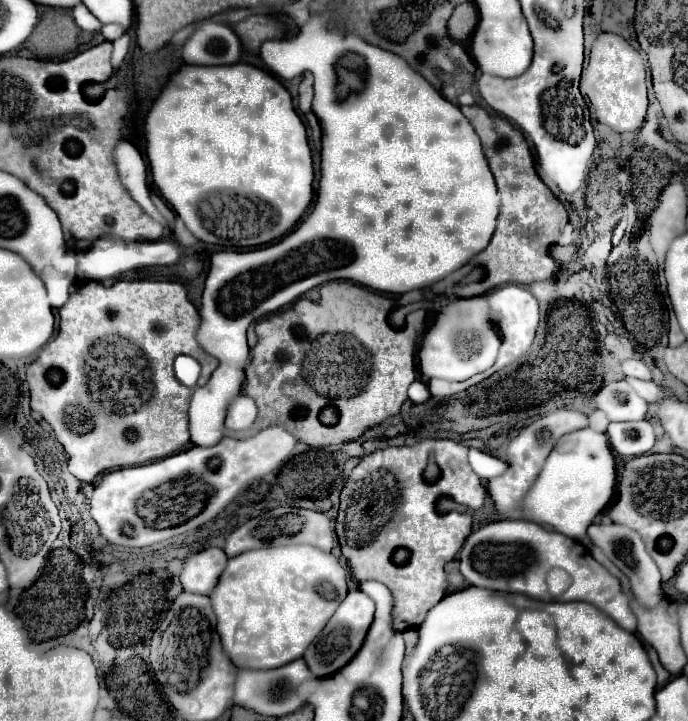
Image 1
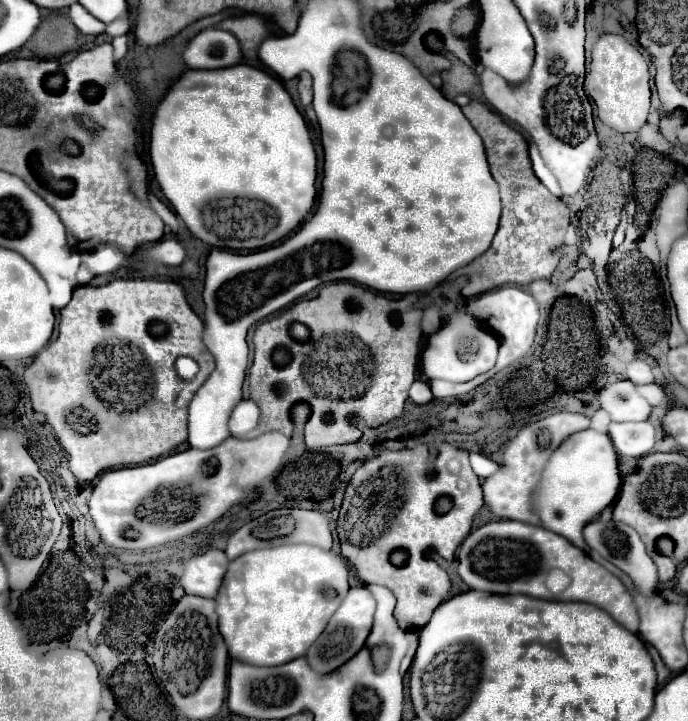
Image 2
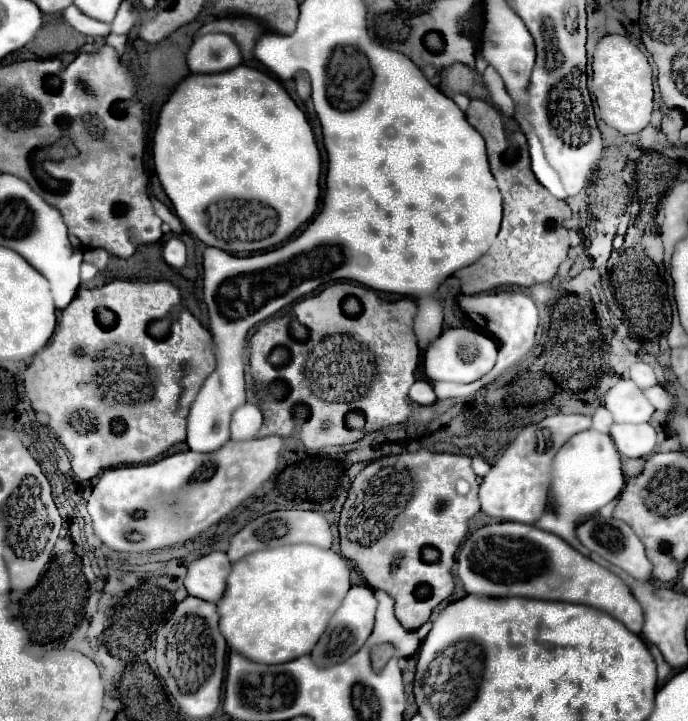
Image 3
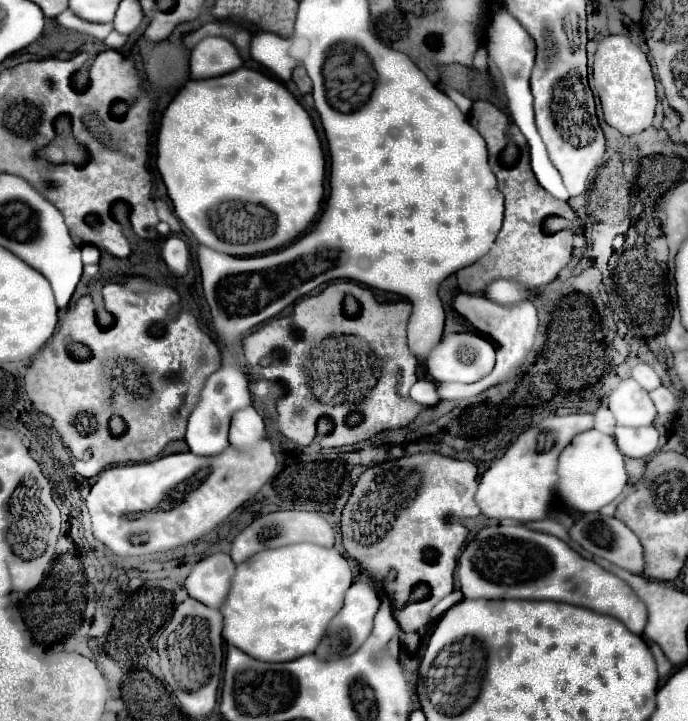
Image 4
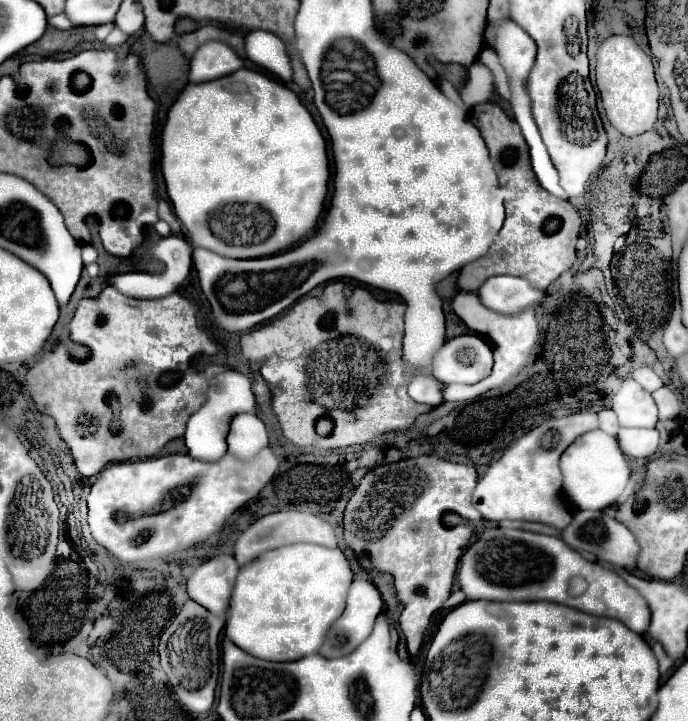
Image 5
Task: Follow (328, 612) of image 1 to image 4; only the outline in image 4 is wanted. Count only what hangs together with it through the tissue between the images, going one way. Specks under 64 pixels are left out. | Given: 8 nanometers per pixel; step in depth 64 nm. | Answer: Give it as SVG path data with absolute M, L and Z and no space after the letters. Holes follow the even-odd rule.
M290 544L274 550L262 550L236 566L232 588L220 608L224 616L222 636L228 644L248 652L248 656L264 662L288 662L304 654L312 654L328 622L342 608L346 590L352 584L352 570L348 560L336 548L322 548L316 544Z

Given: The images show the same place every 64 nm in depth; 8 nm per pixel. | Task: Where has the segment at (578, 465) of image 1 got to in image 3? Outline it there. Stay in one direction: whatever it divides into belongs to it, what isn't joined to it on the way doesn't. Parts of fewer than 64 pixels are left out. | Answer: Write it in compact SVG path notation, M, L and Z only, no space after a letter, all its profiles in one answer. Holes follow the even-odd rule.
M584 430L574 434L556 452L552 460L550 476L552 478L548 484L546 506L538 520L538 526L542 530L548 530L564 538L574 548L586 552L586 548L580 542L574 542L574 528L580 522L584 522L588 516L594 516L602 506L612 502L624 486L622 462L620 462L620 454L616 452L616 446L612 444L612 438L598 430Z

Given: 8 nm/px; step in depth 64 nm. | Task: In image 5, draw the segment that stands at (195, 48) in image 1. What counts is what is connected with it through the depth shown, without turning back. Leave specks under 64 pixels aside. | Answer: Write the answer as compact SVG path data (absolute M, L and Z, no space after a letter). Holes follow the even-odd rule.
M210 40L202 44L190 62L190 82L210 82L228 76L244 66L242 58L224 42Z

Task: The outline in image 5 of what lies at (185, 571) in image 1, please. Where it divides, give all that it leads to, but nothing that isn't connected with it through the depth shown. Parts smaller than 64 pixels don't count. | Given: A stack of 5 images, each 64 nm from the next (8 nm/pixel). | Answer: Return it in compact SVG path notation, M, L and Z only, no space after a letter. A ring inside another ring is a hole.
M228 554L202 562L188 578L188 596L210 612L216 612L216 616L224 616L238 570L238 562Z

